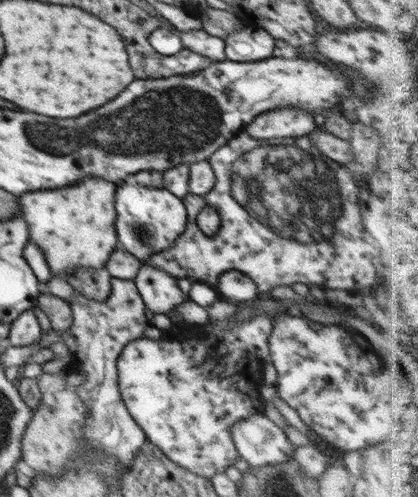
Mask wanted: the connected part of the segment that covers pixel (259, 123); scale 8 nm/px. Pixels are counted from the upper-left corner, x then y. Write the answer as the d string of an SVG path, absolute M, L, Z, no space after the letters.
M275 109L275 111L267 111L259 117L253 119L253 123L249 127L244 128L253 139L273 139L273 137L301 137L311 133L315 129L313 117L301 109Z

